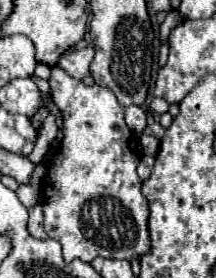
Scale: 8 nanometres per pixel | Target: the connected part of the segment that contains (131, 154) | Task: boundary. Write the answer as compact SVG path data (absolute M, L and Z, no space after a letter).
M58 66L52 68L50 94L64 114L64 140L50 160L42 184L44 228L62 244L66 262L80 258L92 262L96 256L132 260L150 252L148 200L140 192L136 166L136 140L124 122L124 108L112 90L98 84L86 86Z

